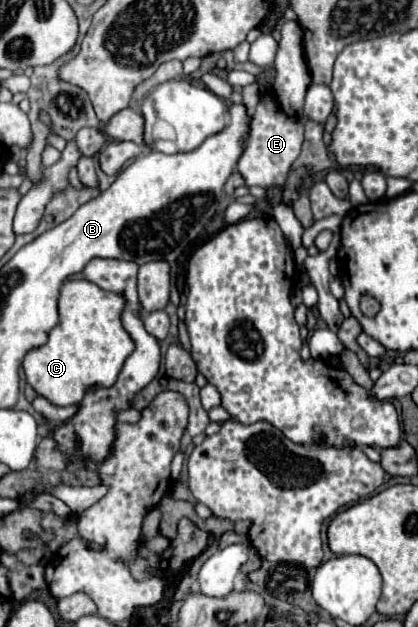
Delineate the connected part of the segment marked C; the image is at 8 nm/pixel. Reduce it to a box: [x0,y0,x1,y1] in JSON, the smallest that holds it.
[23,280,135,406]

